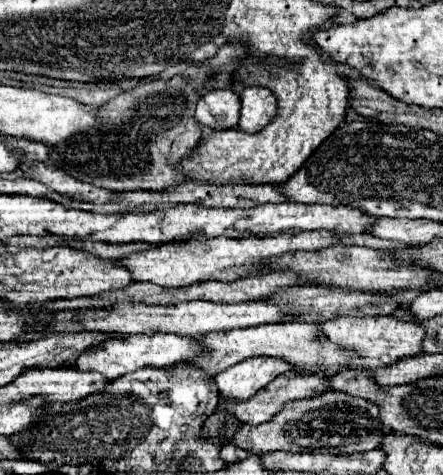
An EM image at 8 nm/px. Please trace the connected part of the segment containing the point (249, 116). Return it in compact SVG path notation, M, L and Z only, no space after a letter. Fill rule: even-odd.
M246 86L240 94L242 98L242 116L240 116L240 130L256 134L266 124L272 122L276 116L276 96L262 86Z

